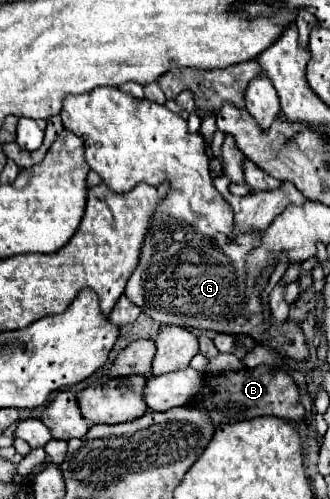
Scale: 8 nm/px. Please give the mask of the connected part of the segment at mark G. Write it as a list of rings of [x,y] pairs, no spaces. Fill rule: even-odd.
[[[117,88],[67,96],[61,118],[67,130],[83,136],[87,164],[113,192],[131,192],[139,182],[169,182],[169,210],[165,216],[155,216],[155,226],[147,230],[139,264],[125,288],[133,304],[161,326],[179,324],[191,330],[245,334],[259,344],[267,340],[281,356],[307,362],[309,348],[299,324],[273,324],[273,318],[269,318],[265,326],[261,292],[275,264],[263,270],[253,290],[245,284],[245,260],[251,248],[261,244],[263,232],[233,232],[233,210],[211,182],[209,156],[201,134],[189,134],[187,122],[165,106],[135,100]],[[153,234],[159,234],[159,242],[151,240]]]

